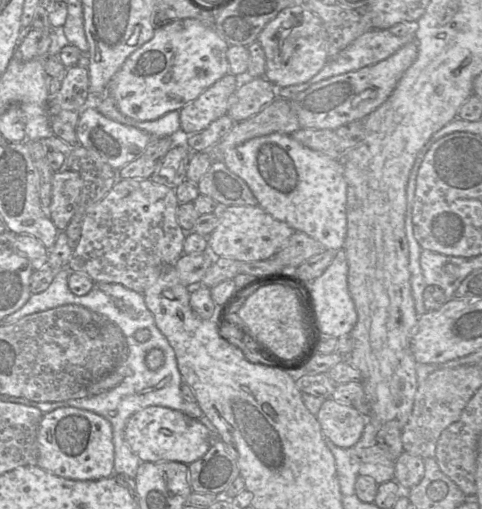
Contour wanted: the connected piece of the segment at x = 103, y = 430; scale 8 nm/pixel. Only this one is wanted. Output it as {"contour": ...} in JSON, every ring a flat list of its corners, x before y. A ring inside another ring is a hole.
{"contour":[[61,407,43,415,38,432,37,465,67,479,90,481,114,474,114,443,111,423,79,408]]}

